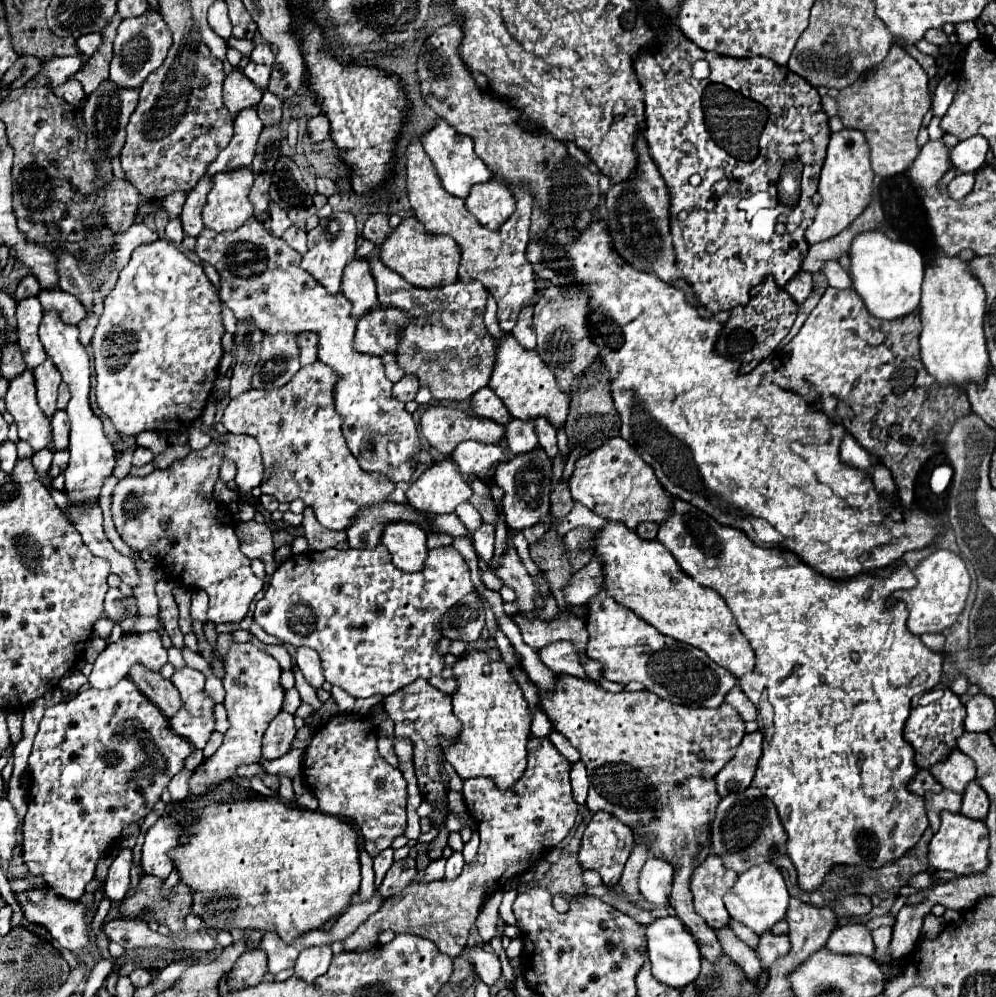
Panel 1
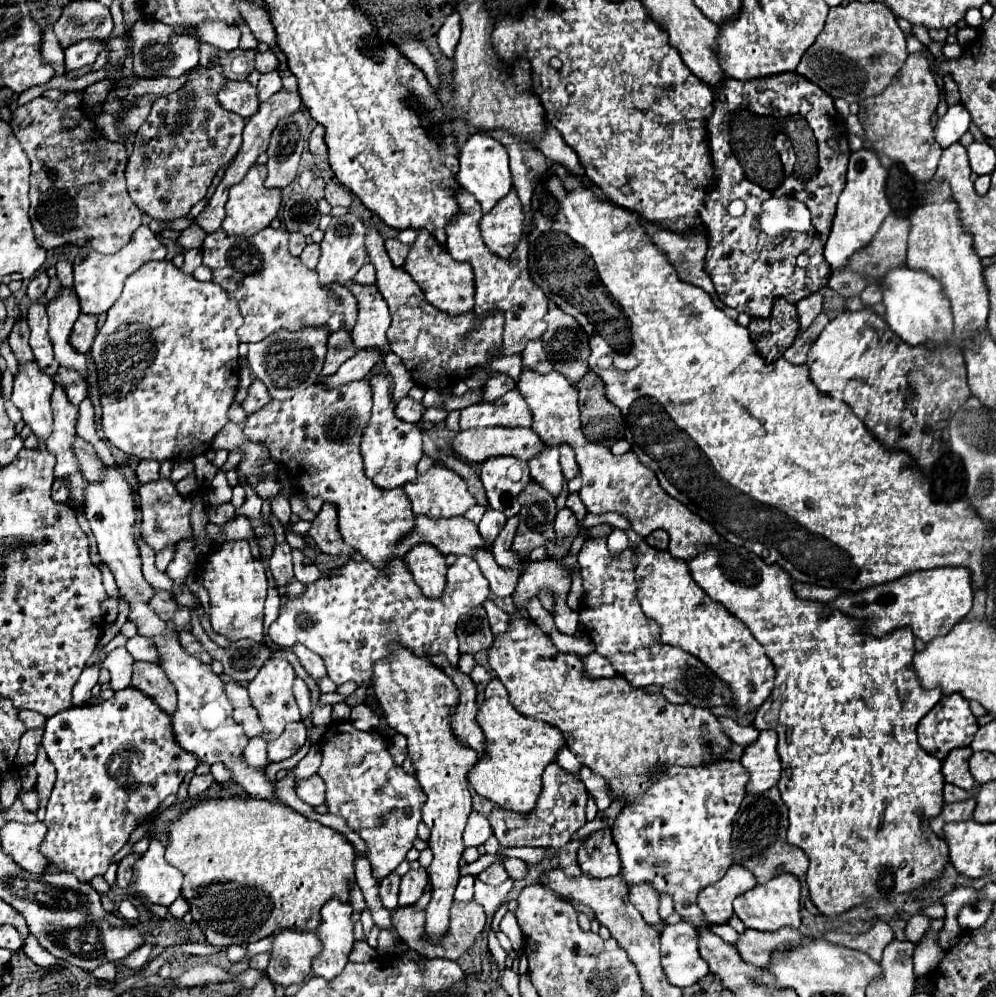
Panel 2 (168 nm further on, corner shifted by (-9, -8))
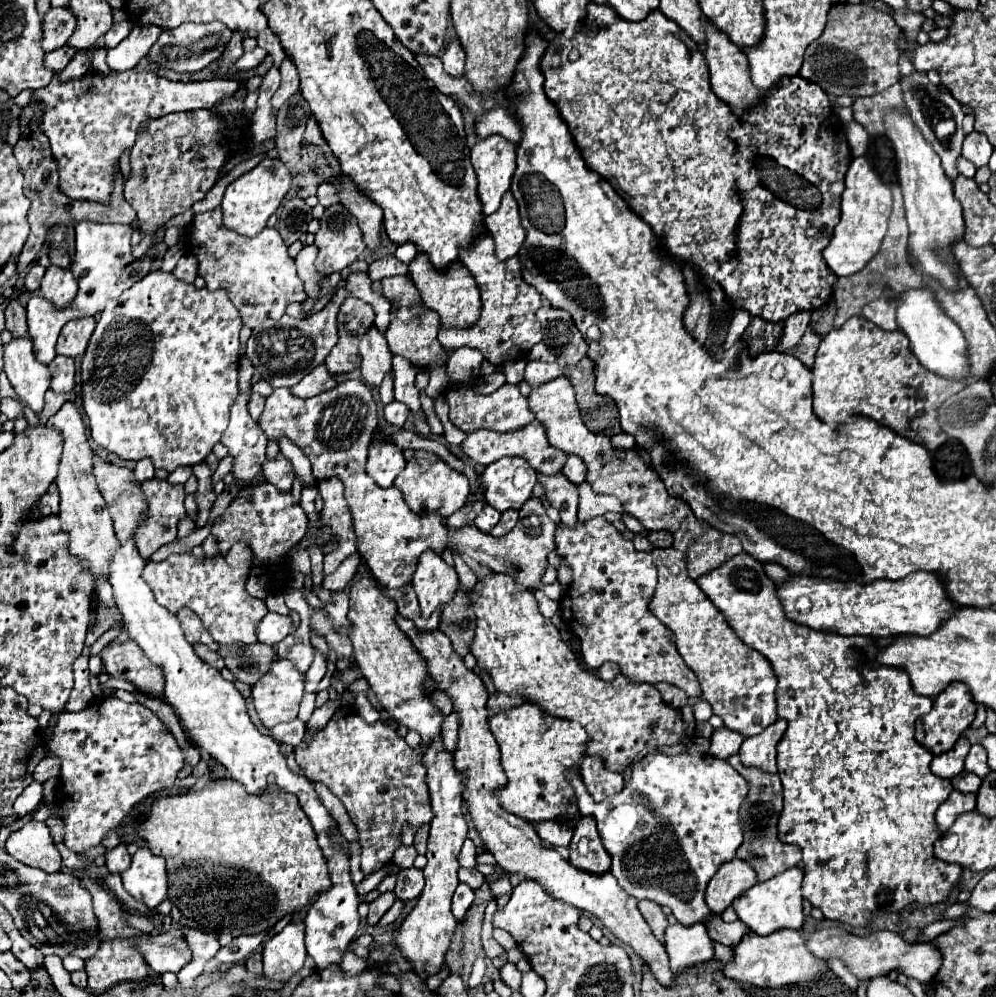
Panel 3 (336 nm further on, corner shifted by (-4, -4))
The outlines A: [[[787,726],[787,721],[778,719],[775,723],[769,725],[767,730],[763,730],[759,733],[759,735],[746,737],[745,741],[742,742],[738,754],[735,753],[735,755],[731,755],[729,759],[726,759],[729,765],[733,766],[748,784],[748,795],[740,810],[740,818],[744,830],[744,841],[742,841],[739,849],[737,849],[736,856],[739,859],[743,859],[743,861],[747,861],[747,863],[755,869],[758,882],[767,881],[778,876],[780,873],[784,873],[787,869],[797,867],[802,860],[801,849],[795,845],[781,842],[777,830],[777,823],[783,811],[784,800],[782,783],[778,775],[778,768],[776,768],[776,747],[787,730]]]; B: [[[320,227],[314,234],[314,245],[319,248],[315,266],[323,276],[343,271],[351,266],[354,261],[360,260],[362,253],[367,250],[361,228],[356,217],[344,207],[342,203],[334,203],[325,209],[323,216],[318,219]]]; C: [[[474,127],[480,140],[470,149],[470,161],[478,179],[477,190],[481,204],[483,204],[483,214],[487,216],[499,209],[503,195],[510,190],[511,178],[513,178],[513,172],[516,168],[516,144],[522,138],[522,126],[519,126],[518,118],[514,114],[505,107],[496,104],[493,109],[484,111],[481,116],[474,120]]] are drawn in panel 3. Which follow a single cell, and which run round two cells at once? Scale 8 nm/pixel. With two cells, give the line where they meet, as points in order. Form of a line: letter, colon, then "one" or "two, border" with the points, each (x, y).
A: two, border (738, 753), (742, 764), (755, 766), (763, 771), (777, 774)
B: one
C: two, border (480, 140), (490, 134), (500, 134), (515, 144)

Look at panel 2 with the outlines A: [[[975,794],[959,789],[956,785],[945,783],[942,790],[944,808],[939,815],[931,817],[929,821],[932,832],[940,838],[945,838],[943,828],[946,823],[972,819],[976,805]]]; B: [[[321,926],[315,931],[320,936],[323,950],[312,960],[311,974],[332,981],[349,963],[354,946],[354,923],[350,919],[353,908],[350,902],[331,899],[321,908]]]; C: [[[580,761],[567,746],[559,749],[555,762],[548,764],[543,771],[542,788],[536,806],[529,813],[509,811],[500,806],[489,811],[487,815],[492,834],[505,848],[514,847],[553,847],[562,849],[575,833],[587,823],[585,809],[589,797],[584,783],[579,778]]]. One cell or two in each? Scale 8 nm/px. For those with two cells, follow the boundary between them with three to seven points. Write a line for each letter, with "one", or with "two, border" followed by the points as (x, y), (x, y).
A: two, border (974, 797), (969, 796), (944, 806)
B: one
C: two, border (554, 762), (557, 762), (578, 776)

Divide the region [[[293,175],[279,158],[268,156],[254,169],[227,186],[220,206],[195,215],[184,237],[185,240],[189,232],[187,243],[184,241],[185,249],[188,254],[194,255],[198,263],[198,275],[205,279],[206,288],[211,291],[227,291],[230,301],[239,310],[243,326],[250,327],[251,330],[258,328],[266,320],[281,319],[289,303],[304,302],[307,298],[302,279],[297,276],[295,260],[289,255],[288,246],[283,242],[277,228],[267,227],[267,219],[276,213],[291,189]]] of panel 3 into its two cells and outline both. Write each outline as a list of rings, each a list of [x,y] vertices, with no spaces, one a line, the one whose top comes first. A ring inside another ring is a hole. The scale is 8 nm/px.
[[[268,156],[254,169],[232,181],[227,186],[220,204],[225,227],[244,235],[244,237],[256,237],[258,233],[266,229],[267,219],[275,214],[277,208],[281,206],[281,201],[291,189],[293,175],[292,171],[279,158]]]
[[[217,206],[215,209],[195,215],[193,223],[186,230],[184,240],[188,232],[189,237],[187,237],[187,243],[184,241],[184,245],[186,252],[194,255],[198,263],[198,275],[205,279],[207,289],[227,291],[230,301],[239,310],[243,326],[250,327],[252,330],[264,324],[266,320],[281,319],[289,303],[306,300],[307,294],[305,294],[302,279],[297,276],[295,260],[289,255],[288,246],[283,242],[277,228],[266,227],[256,237],[244,237],[225,227],[222,208]]]

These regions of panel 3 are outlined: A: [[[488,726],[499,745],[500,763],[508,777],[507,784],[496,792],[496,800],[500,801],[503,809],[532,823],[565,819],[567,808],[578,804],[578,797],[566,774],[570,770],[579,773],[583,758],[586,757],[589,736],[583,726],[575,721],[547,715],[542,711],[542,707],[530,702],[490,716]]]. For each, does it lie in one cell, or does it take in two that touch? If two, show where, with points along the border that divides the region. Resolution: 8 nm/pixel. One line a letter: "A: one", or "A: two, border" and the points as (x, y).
A: one

